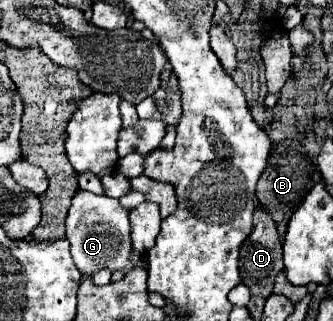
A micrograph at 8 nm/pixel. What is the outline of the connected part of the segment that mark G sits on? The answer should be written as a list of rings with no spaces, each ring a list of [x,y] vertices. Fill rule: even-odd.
[[[86,190],[74,194],[72,206],[66,216],[66,238],[72,248],[74,264],[82,274],[94,274],[100,268],[130,270],[134,266],[146,266],[146,256],[136,254],[130,244],[130,222],[128,210],[124,210],[116,198],[96,196]]]

